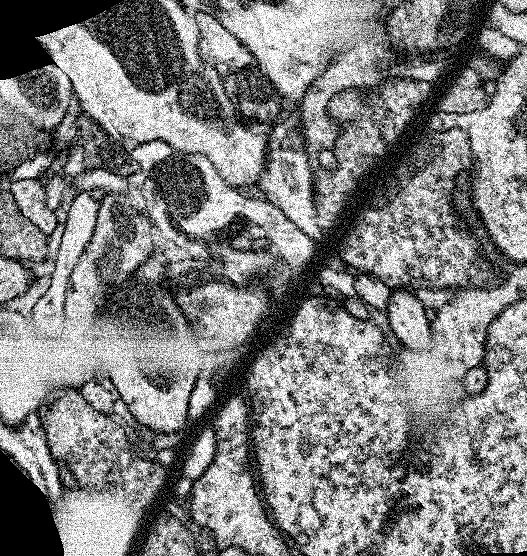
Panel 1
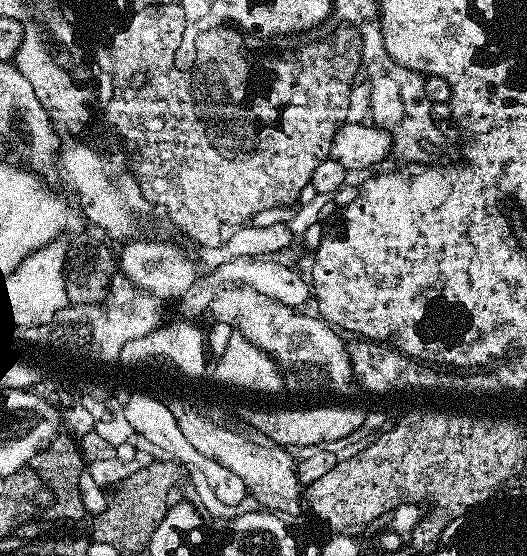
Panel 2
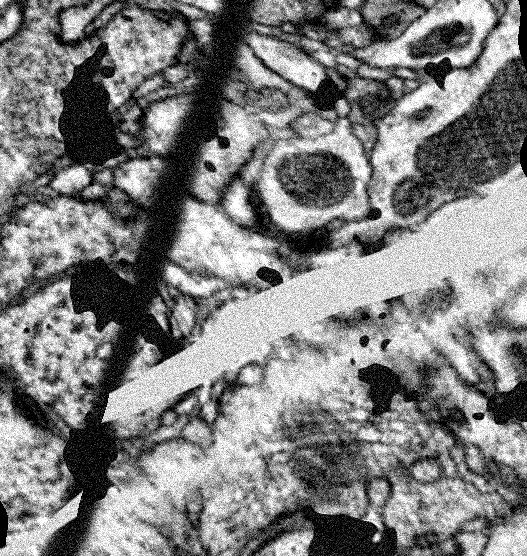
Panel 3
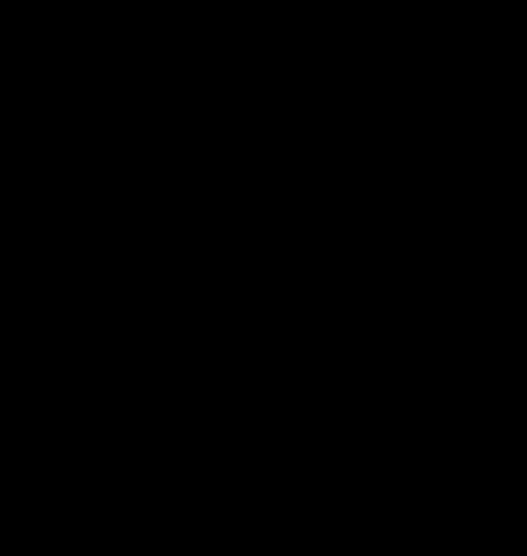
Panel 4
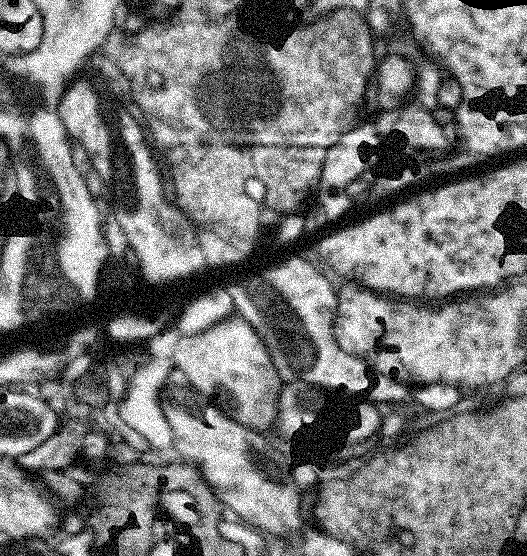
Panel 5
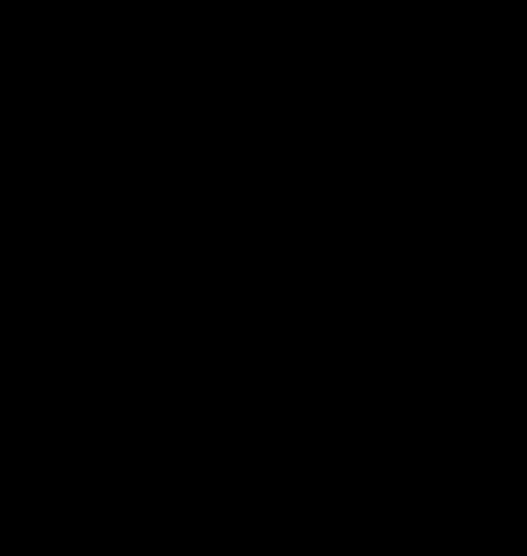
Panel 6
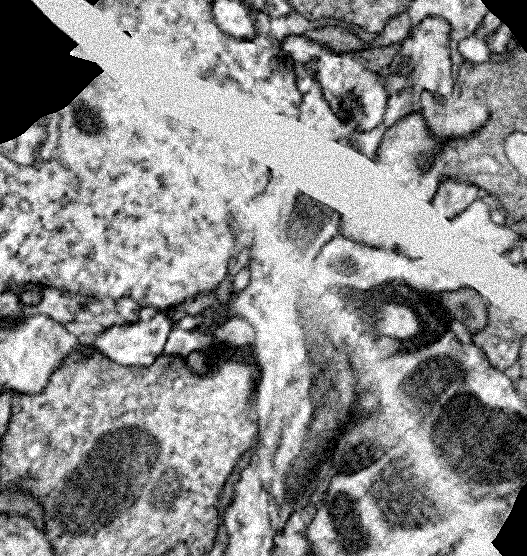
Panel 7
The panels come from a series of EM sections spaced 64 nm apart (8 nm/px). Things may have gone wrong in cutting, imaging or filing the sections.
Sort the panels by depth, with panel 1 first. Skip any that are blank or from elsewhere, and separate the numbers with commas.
1, 2, 3, 5, 7

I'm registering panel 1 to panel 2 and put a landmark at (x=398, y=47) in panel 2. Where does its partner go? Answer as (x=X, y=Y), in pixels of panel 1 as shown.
(x=507, y=330)

